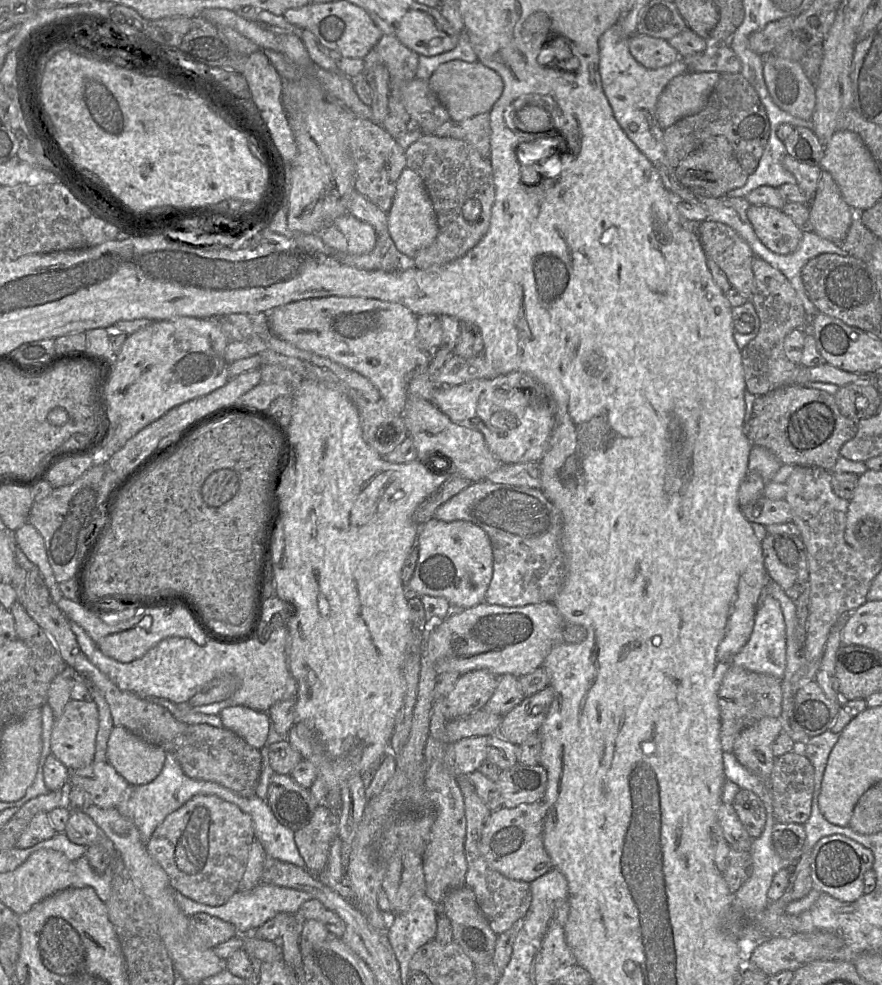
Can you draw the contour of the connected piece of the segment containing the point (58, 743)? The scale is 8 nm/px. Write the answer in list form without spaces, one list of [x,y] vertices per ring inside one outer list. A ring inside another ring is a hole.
[[[70,700],[60,718],[54,721],[51,735],[51,753],[70,771],[84,768],[93,762],[97,732],[98,708],[96,703],[94,701]]]

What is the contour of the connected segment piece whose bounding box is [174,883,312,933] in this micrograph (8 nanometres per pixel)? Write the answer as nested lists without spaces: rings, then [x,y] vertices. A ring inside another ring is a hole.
[[[260,883],[252,890],[237,891],[220,906],[209,906],[195,902],[178,892],[174,892],[174,899],[180,910],[188,916],[203,912],[231,923],[238,933],[245,933],[249,930],[257,929],[281,912],[295,914],[304,902],[312,899],[312,896],[309,893],[293,888]]]

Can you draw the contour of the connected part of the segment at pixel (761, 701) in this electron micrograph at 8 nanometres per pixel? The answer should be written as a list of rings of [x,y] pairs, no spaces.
[[[733,664],[725,673],[718,691],[720,742],[723,752],[732,752],[741,731],[765,717],[780,718],[782,713],[782,680],[753,672]]]

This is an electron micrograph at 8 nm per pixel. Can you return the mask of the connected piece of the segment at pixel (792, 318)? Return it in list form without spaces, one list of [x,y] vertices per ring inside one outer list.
[[[755,257],[752,272],[754,291],[751,302],[760,324],[757,335],[741,350],[741,363],[745,388],[757,397],[794,383],[800,365],[788,360],[783,349],[783,341],[791,331],[806,325],[806,313],[789,280],[778,269]]]

